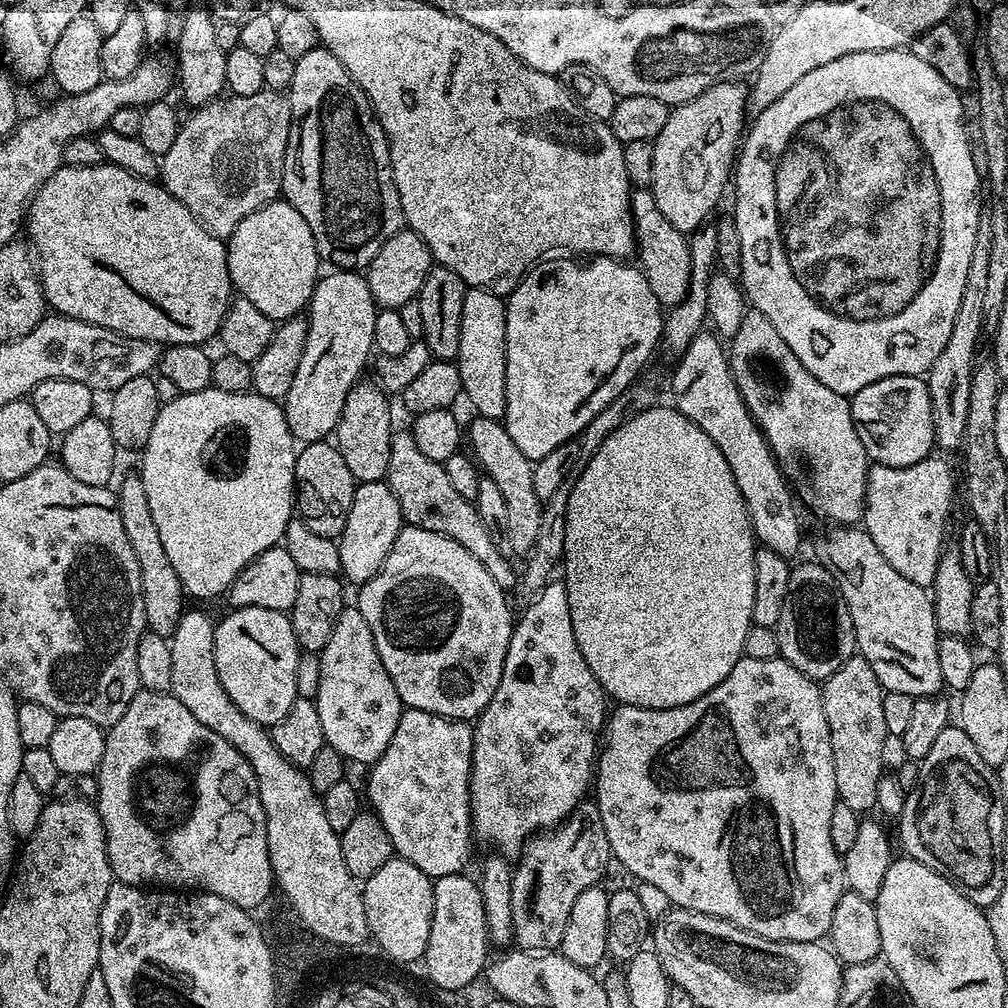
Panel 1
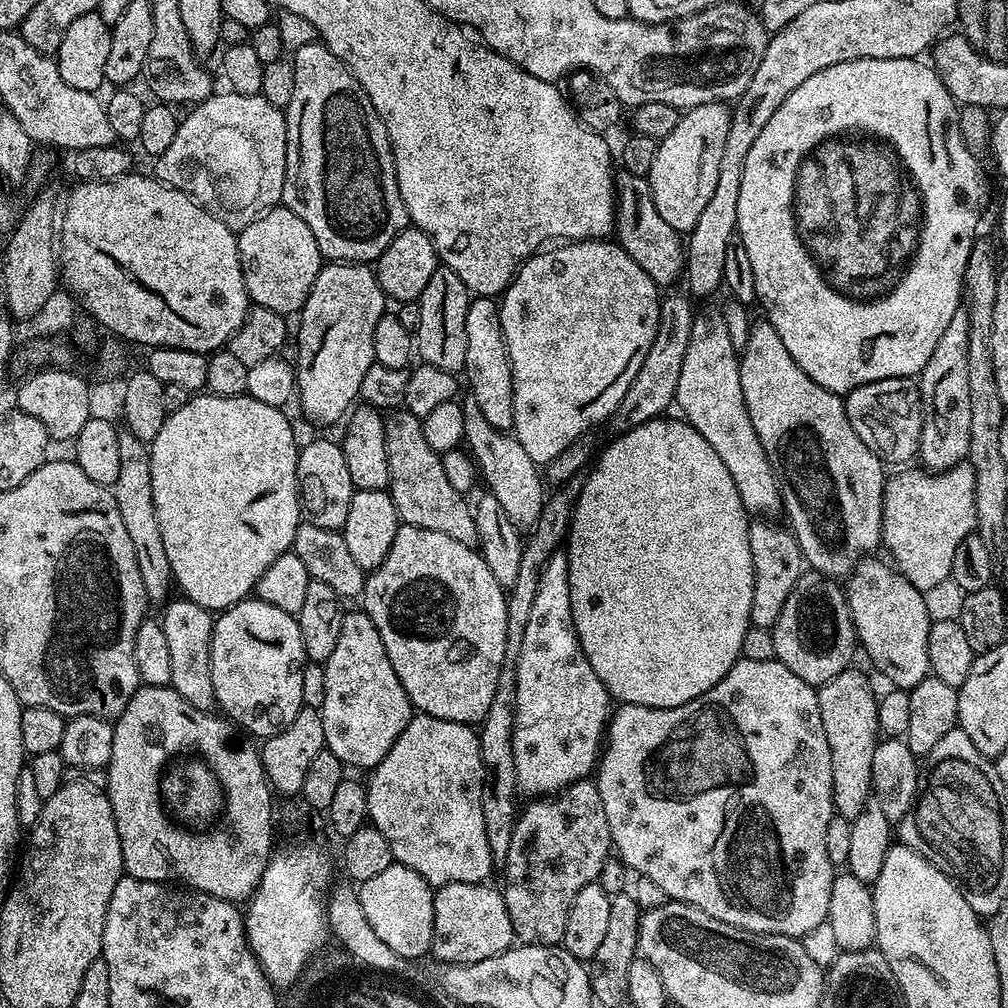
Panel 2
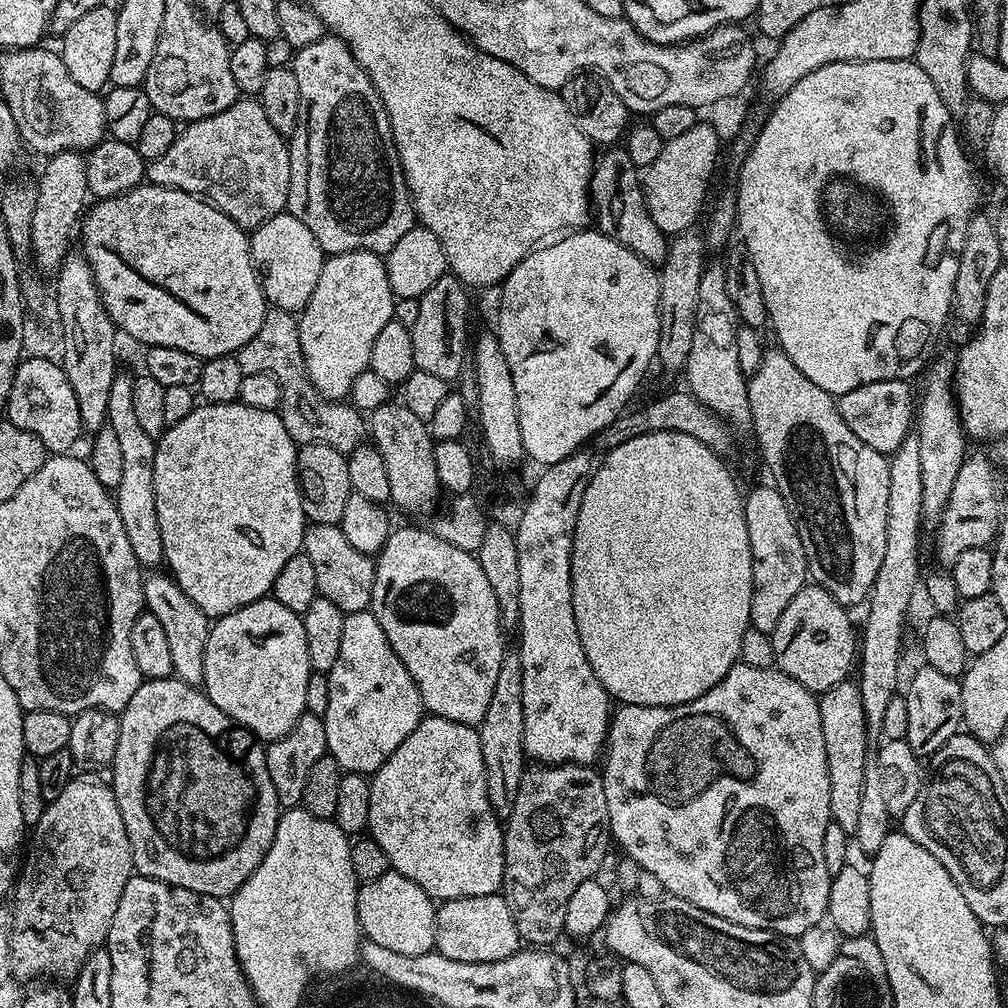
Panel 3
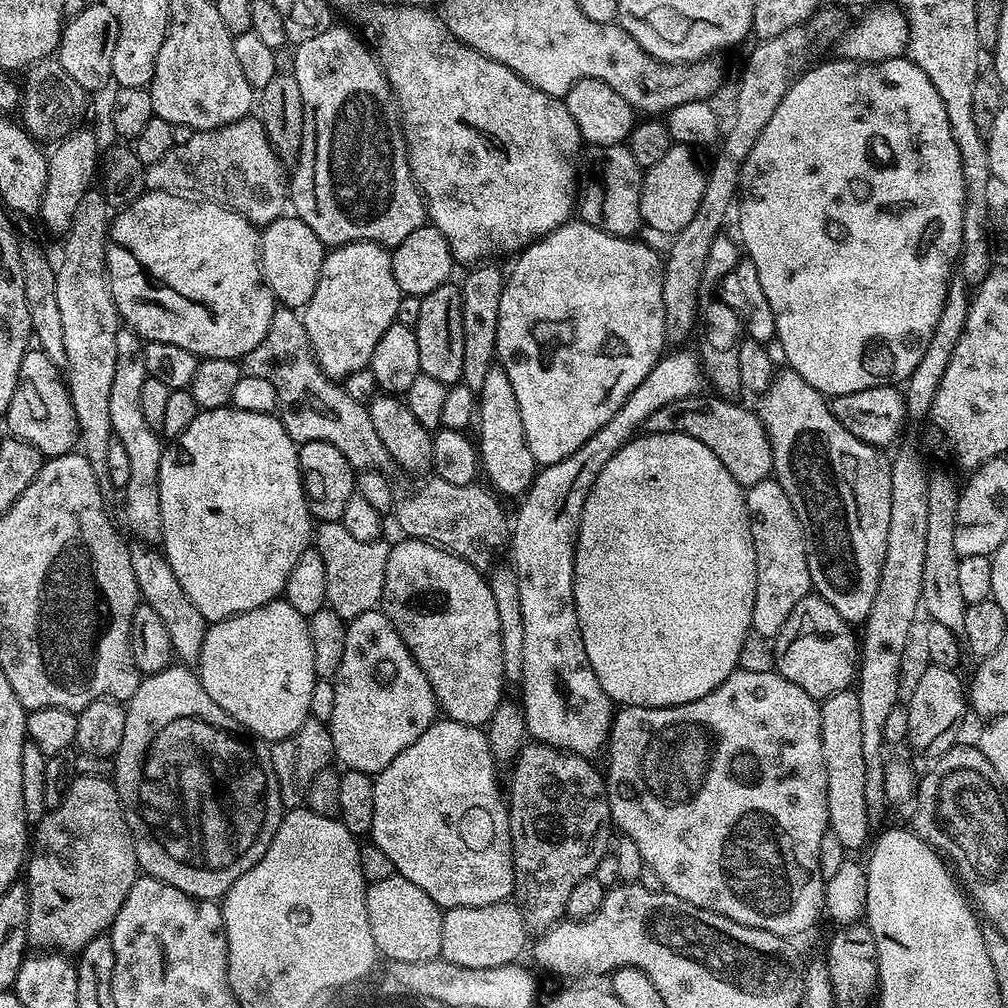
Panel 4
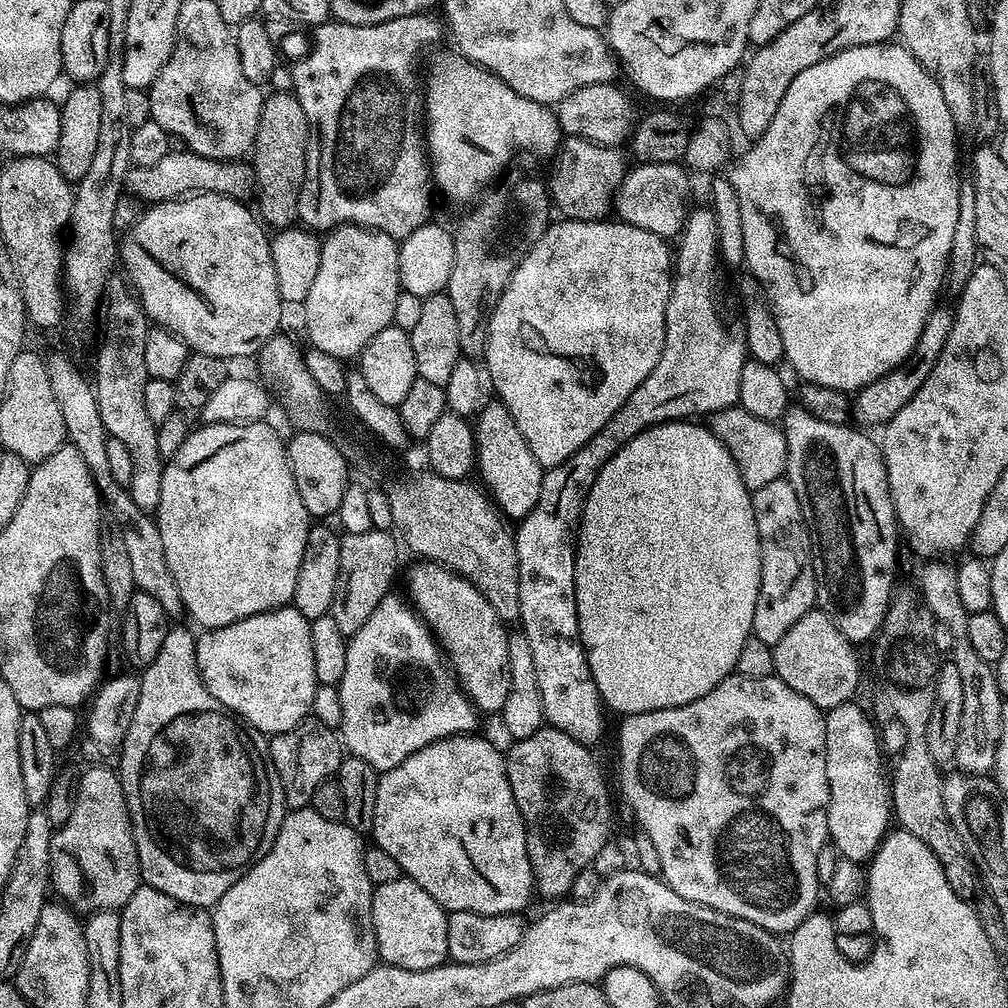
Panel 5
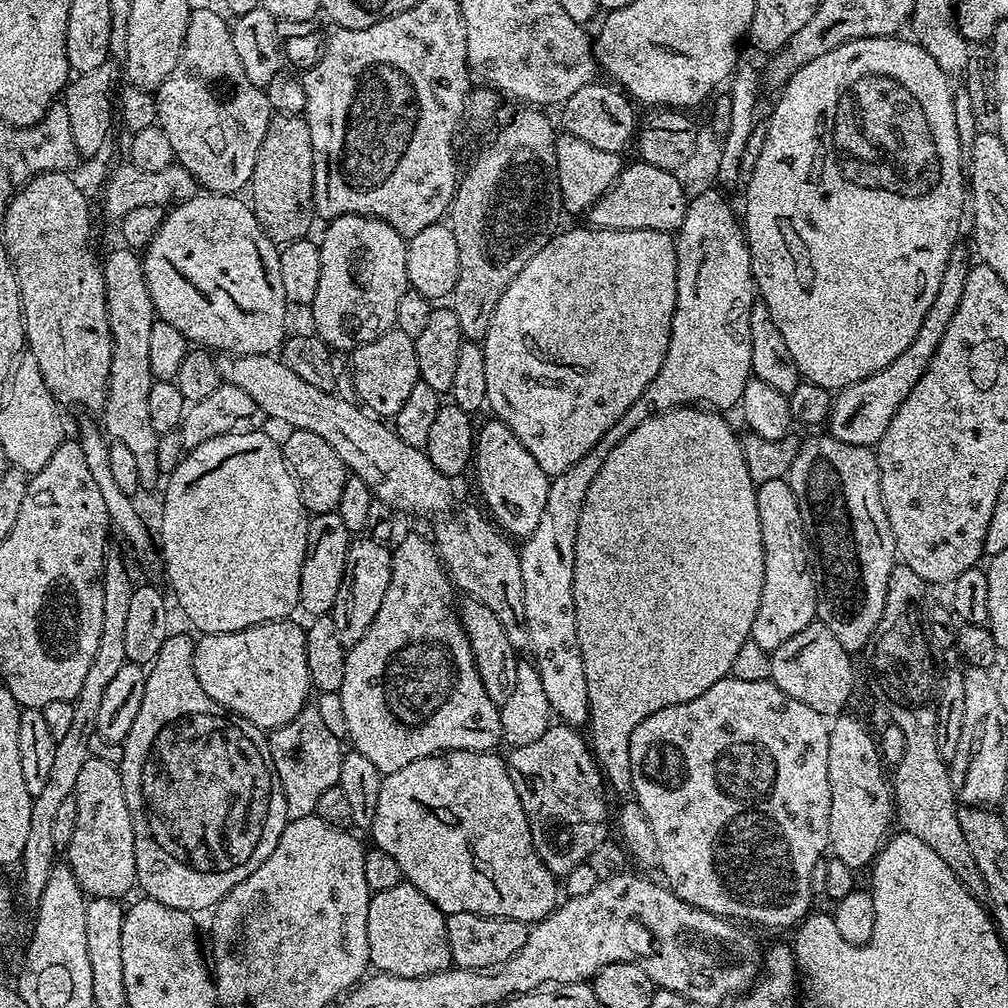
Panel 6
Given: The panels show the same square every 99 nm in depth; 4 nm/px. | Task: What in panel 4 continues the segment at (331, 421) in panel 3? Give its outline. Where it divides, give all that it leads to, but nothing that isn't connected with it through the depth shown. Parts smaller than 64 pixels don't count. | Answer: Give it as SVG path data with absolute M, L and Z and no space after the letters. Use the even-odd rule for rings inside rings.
M277 307L274 318L270 318L270 330L266 330L266 338L250 350L250 354L242 357L242 368L245 373L254 378L266 378L270 386L276 391L276 412L280 421L284 423L286 434L290 434L297 445L308 442L328 442L335 449L340 450L357 473L392 474L397 471L394 458L386 446L382 446L382 438L378 438L374 430L374 422L370 422L368 405L362 401L350 398L343 383L337 382L333 377L320 371L320 365L316 363L316 356L310 346L310 338L306 334L301 313L294 308ZM316 376L316 400L292 400L295 396L304 396L312 388L312 379Z

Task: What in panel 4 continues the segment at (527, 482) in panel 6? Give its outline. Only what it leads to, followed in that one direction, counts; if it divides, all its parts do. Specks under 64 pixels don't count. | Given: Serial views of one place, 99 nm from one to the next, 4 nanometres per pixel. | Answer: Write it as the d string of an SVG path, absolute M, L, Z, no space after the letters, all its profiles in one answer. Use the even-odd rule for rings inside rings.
M493 366L490 375L486 377L486 382L482 382L482 390L478 394L478 422L479 418L479 463L482 465L483 475L488 475L487 483L501 497L523 497L532 485L538 465L530 454L530 446L526 446L526 434L522 430L522 410L518 410L518 398L514 398L514 386L510 386L510 378L506 378L504 369L499 366Z

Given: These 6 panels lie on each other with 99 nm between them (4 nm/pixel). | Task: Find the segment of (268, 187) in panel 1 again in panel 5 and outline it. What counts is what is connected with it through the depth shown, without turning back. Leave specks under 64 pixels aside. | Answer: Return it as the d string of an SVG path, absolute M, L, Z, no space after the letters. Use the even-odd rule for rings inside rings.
M170 150L166 158L154 162L154 166L133 167L128 173L126 188L131 195L149 205L161 204L163 200L179 200L182 194L220 192L223 196L233 196L236 200L247 201L254 192L253 169L236 160L211 160L199 156L197 152Z

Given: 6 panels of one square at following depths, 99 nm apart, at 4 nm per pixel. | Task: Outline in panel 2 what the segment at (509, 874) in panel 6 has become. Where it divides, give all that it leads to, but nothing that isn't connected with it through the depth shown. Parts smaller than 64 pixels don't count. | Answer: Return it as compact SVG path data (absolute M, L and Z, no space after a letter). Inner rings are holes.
M416 714L385 757L386 762L375 767L378 774L370 774L366 784L367 819L383 836L386 830L382 830L380 820L380 792L446 792L446 858L398 858L398 854L392 854L393 861L410 866L410 870L422 874L433 886L450 882L485 883L494 869L486 842L486 822L482 818L482 765L477 729L471 724Z

